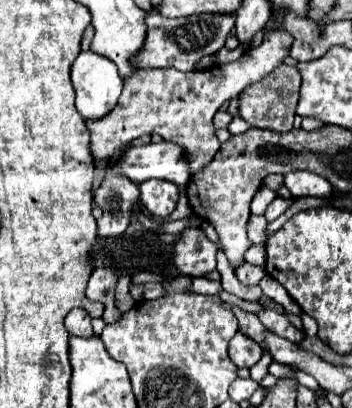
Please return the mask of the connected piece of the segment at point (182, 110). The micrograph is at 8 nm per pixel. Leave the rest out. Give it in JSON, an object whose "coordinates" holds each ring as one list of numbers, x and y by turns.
{"coordinates":[[274,30,264,34,264,42,246,52,240,60,230,64,214,66,214,70,192,70,180,72,176,68,156,68,156,70,138,70,124,80,124,90,120,102,100,122,86,122,92,142,90,150,96,160,110,158,118,148,128,146,134,138,142,134,160,134,168,142,176,142,192,154,190,168,192,174,208,166,214,154,220,148,216,138,216,128,212,124,214,114,220,106,236,98,246,86,270,74,276,66,284,62,292,46,292,36,286,30]]}

